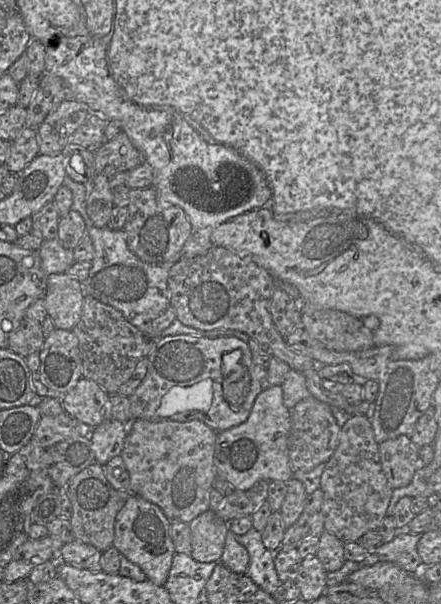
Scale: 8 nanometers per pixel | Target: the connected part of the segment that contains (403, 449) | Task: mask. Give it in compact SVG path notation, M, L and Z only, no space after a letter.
M400 435L378 445L382 469L392 489L410 484L418 469L417 446L408 435Z

